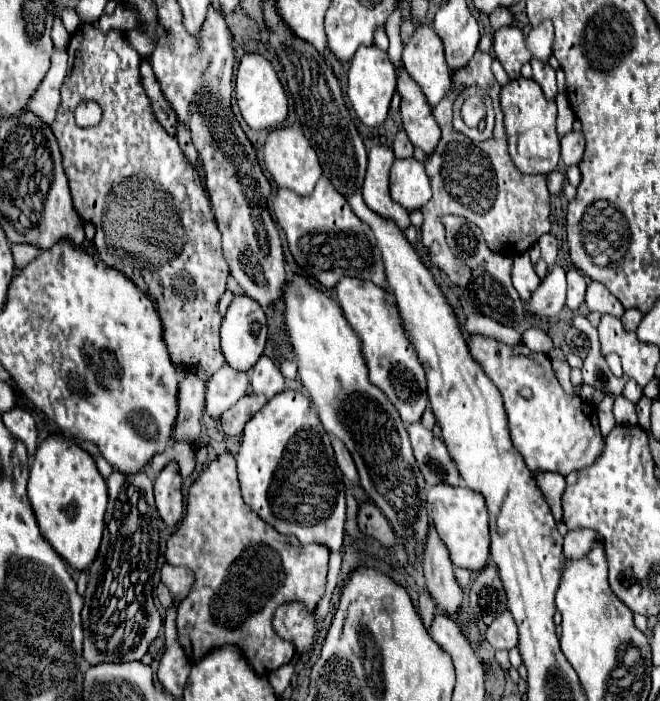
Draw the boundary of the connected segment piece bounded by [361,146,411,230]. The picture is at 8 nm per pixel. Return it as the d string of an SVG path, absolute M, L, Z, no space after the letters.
M375 146L369 150L367 160L367 174L363 182L363 200L365 204L379 214L381 218L393 220L401 230L407 230L411 226L409 212L399 206L395 200L391 200L391 194L387 190L387 174L391 168L391 162L395 160L393 150L387 146Z

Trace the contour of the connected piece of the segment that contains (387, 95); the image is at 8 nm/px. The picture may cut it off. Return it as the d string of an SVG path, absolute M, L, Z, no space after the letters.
M359 46L355 56L351 58L349 74L347 74L347 96L357 112L359 120L365 126L379 126L387 118L391 96L395 94L395 68L387 56L387 52L377 46Z

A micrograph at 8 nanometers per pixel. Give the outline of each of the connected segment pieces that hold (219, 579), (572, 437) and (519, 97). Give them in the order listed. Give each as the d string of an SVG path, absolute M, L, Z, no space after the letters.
M229 452L219 454L213 462L207 464L199 480L193 482L187 498L187 514L177 526L177 532L169 538L165 552L169 564L187 566L195 572L195 584L191 592L177 606L177 642L189 660L199 662L211 650L217 650L225 644L237 646L259 676L267 676L279 666L293 660L295 648L291 646L291 642L285 642L275 634L271 618L277 606L287 600L301 600L309 608L317 608L325 592L329 550L323 544L301 546L295 544L295 540L279 542L277 538L283 540L267 522L259 518L259 514L251 506L245 504L237 482L235 456Z
M469 334L467 346L501 392L511 442L523 454L531 472L559 472L567 476L569 472L595 462L599 450L603 450L597 418L595 414L585 414L583 404L561 388L545 354L531 352L523 344L507 346L497 338L481 334Z
M517 78L501 88L501 108L505 112L505 130L509 138L511 160L523 174L549 174L559 164L559 138L555 130L557 106L547 100L541 86L531 78Z

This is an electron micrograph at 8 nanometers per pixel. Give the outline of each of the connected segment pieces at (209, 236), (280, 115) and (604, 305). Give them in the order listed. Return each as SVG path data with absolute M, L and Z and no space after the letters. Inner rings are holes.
M81 22L79 28L75 30L75 34L71 36L69 40L69 46L67 46L67 52L69 52L69 68L67 68L67 84L61 86L61 102L59 102L59 108L57 108L57 116L51 124L51 130L57 138L57 144L59 144L59 150L61 150L61 156L63 156L63 168L67 172L67 178L69 178L69 188L71 188L71 196L73 196L73 204L75 204L75 210L77 214L81 216L83 222L91 222L95 226L95 248L101 256L101 260L109 266L109 268L115 268L119 270L121 274L125 274L139 290L143 290L153 302L155 302L155 308L163 320L163 338L165 338L165 344L169 348L169 354L173 358L173 362L177 364L177 368L181 370L189 370L191 366L197 366L201 368L205 374L205 378L211 378L213 372L217 372L223 364L225 364L225 358L223 358L223 352L221 352L221 346L219 346L219 328L221 328L221 314L219 314L219 300L223 296L223 290L225 290L225 280L229 276L229 268L227 268L227 262L223 258L223 252L221 252L221 234L217 230L217 222L215 222L215 216L213 216L213 208L211 208L211 202L209 202L209 196L205 194L205 188L201 184L201 176L197 172L197 168L187 160L187 156L183 154L183 150L179 148L179 142L175 136L169 136L163 126L155 120L155 114L151 110L151 102L141 86L141 74L139 74L139 64L141 64L141 58L137 54L137 50L129 44L127 40L127 34L121 32L121 30L109 30L107 34L97 30L95 24L87 24L87 22ZM83 100L95 100L99 106L101 106L101 112L103 112L103 118L97 126L89 126L89 128L79 128L75 124L75 104L81 104Z
M243 54L237 66L235 74L235 98L239 112L249 128L253 130L271 130L275 126L281 126L287 118L287 96L285 90L277 78L277 72L273 70L271 62L263 58L261 54Z
M591 282L587 286L585 302L587 302L589 310L599 312L599 314L609 314L609 316L621 318L623 312L625 312L625 308L621 306L621 302L603 284L599 284L599 282Z

